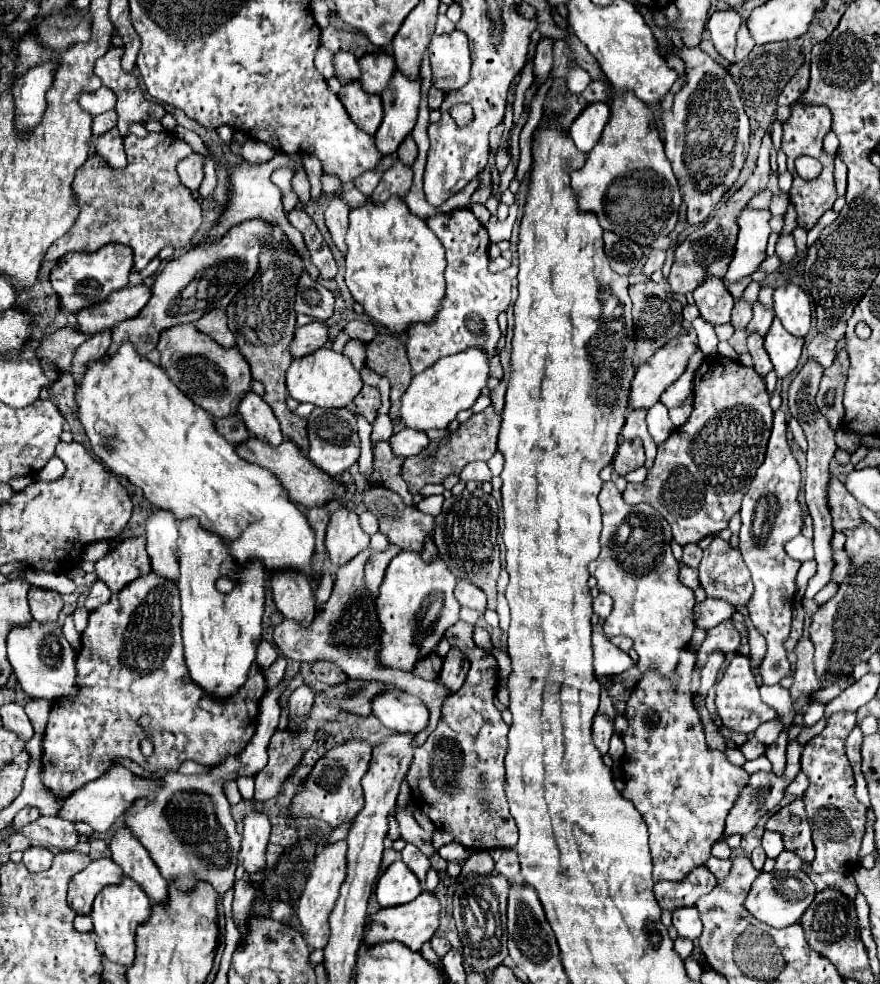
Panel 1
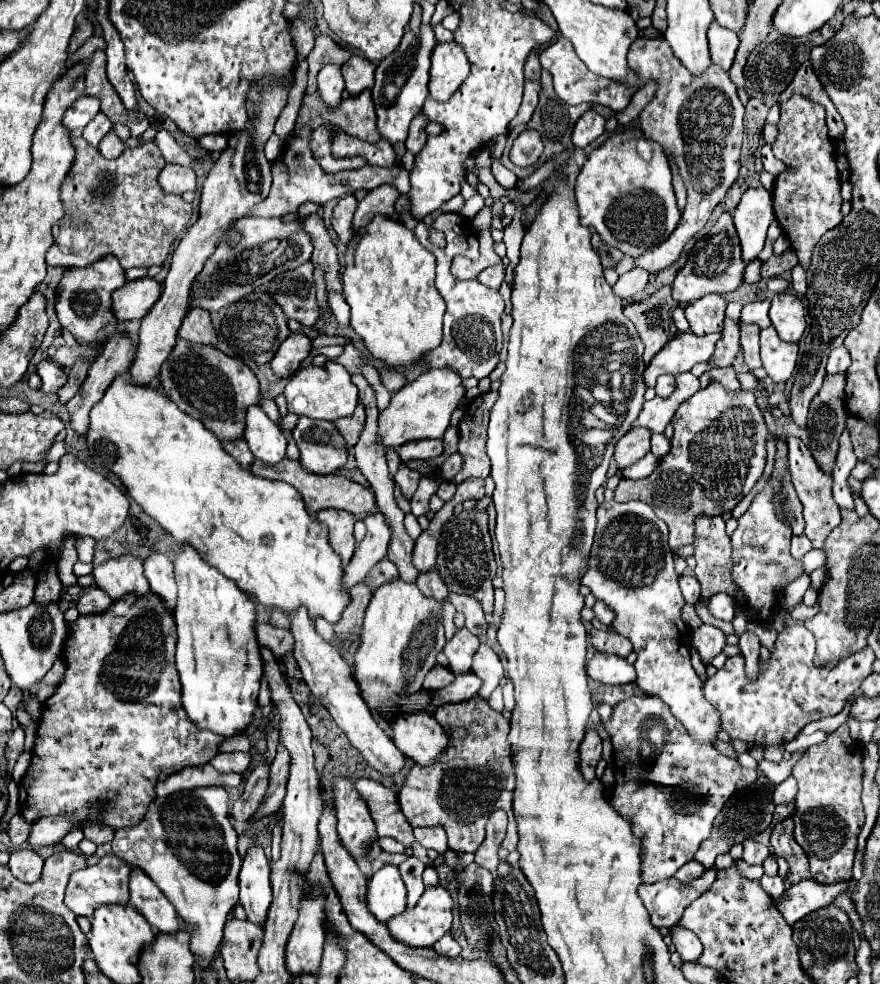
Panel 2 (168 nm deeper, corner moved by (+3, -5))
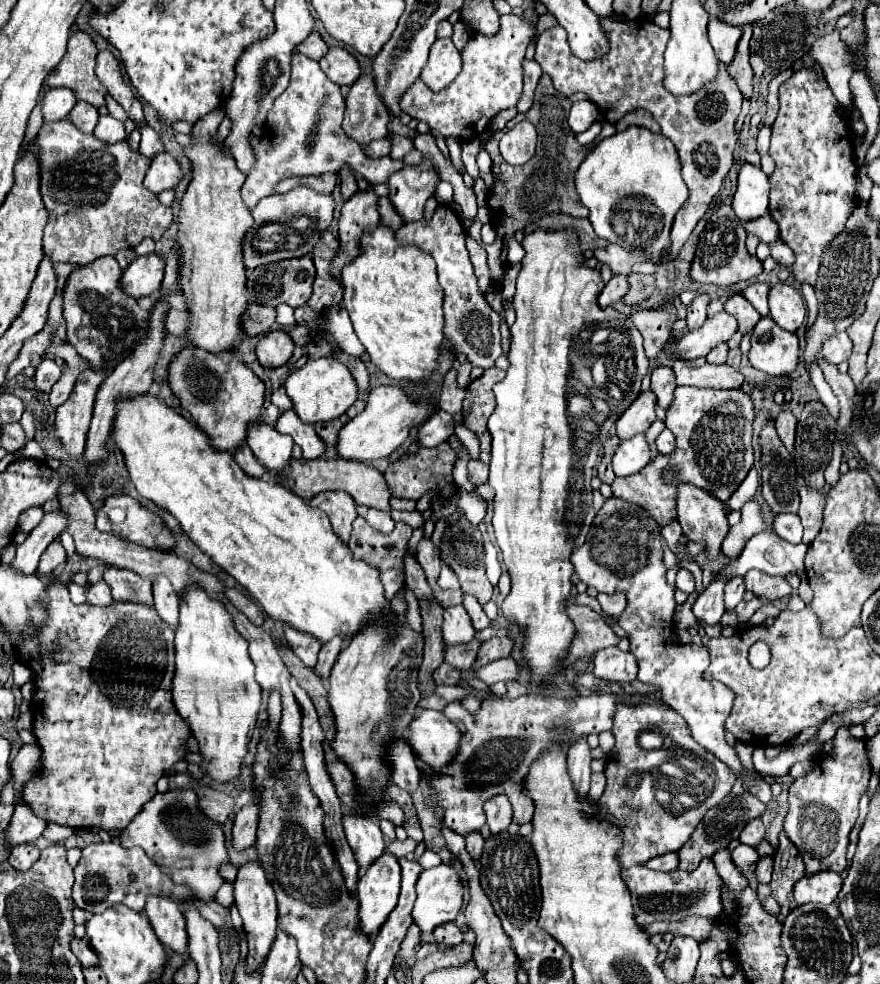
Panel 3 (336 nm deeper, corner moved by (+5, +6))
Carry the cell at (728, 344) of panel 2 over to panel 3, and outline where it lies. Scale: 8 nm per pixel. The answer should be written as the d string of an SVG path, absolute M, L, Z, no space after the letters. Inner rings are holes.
M719 343L713 351L709 351L709 355L707 355L705 359L707 359L707 363L721 365L721 363L725 363L725 361L727 361L727 351L729 351L727 343Z

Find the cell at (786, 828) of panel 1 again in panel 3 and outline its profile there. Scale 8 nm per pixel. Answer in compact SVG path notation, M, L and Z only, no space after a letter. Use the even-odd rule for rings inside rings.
M781 831L779 835L779 847L773 855L773 863L775 863L775 869L769 885L773 889L773 897L781 905L779 919L783 921L785 915L789 915L789 911L797 907L797 903L793 903L793 883L801 879L801 875L805 875L803 859L797 847L789 843L789 837L785 835L785 831Z

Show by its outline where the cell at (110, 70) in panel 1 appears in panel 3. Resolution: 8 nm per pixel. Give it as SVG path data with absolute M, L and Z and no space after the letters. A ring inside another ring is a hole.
M77 31L71 35L67 53L57 65L55 73L47 77L49 87L69 87L77 91L77 99L91 103L93 107L105 105L107 89L95 75L97 47L91 35Z

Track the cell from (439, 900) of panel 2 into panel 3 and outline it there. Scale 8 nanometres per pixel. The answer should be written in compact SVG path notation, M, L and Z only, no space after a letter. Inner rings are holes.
M449 865L425 869L417 881L417 901L413 907L413 923L421 933L455 921L463 903L463 885Z

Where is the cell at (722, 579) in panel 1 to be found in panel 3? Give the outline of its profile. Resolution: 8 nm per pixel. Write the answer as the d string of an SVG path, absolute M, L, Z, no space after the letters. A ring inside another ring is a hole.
M681 485L677 491L677 521L689 541L705 543L707 561L719 559L721 541L729 531L723 501L699 487Z

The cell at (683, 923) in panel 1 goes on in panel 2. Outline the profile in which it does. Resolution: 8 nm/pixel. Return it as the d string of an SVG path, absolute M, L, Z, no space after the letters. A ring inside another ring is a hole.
M671 928L671 936L673 936L673 944L677 948L677 954L681 956L681 962L697 962L703 946L699 942L699 938L691 932L691 930L683 930L683 928Z

